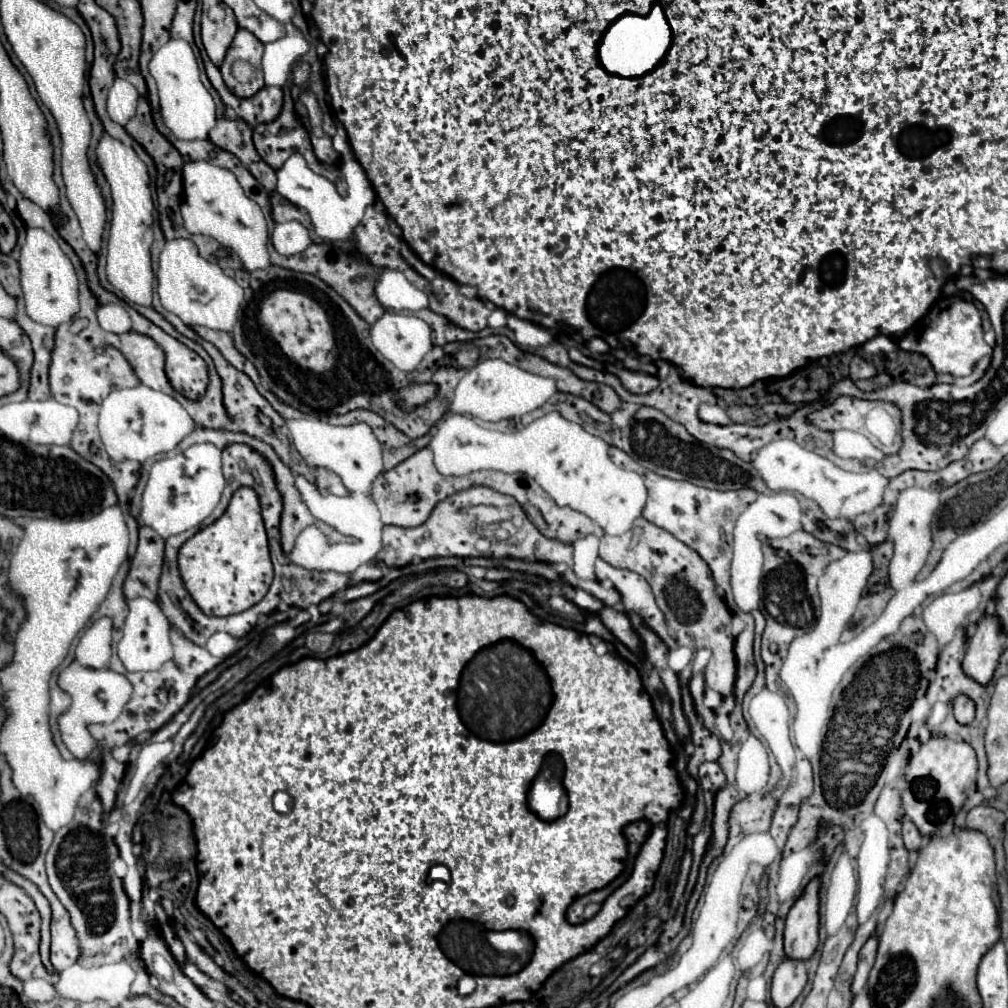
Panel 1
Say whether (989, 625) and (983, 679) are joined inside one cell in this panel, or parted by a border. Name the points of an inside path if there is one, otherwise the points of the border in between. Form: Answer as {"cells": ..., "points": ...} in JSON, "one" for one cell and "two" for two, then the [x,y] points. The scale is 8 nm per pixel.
{"cells":"one","points":[[986,652]]}

